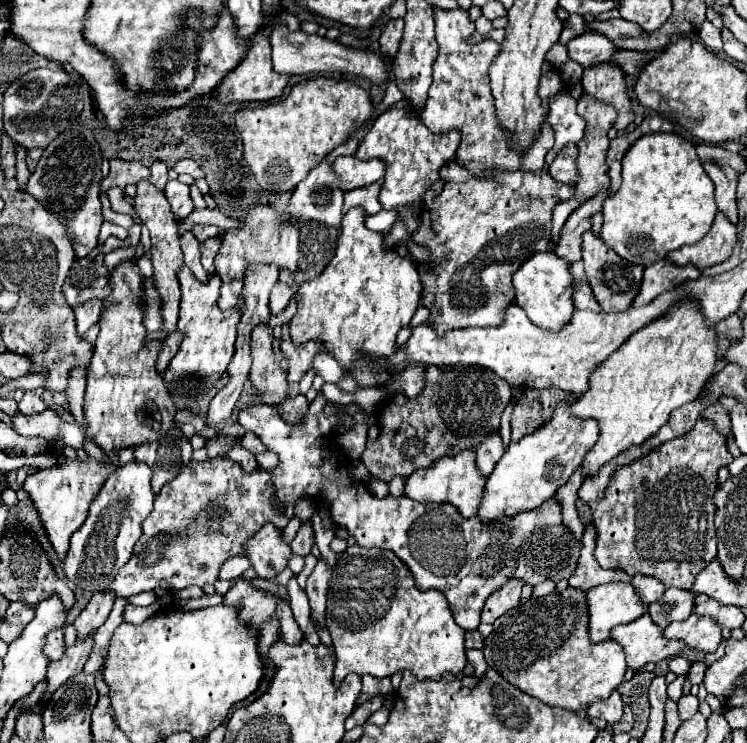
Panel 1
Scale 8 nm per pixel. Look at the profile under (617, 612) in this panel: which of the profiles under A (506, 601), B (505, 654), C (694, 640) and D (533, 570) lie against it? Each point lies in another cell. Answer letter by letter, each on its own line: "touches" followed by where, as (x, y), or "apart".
A: apart
B: touches (587, 623)
C: apart
D: apart

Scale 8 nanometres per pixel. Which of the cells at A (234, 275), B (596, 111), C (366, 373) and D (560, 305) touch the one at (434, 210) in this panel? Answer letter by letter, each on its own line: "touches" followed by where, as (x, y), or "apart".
A: apart
B: touches (552, 213)
C: touches (419, 279)
D: touches (521, 265)

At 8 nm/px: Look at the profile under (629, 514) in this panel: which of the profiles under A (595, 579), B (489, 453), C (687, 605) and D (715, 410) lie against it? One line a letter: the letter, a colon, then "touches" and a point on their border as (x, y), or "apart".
A: touches (594, 550)
B: apart
C: touches (678, 587)
D: touches (714, 427)

